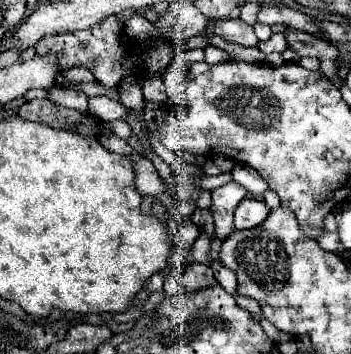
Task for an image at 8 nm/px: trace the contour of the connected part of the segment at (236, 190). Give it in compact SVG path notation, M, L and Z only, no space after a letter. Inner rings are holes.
M229 182L217 190L213 190L213 206L211 214L215 220L215 236L219 240L227 238L233 232L233 212L237 204L247 196L247 188L237 182Z

